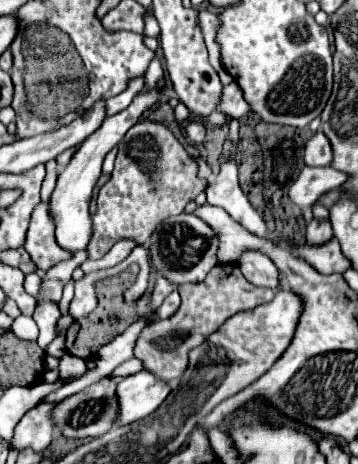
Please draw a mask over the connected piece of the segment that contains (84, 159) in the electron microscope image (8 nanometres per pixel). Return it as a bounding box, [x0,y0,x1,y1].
[50,77,166,251]

